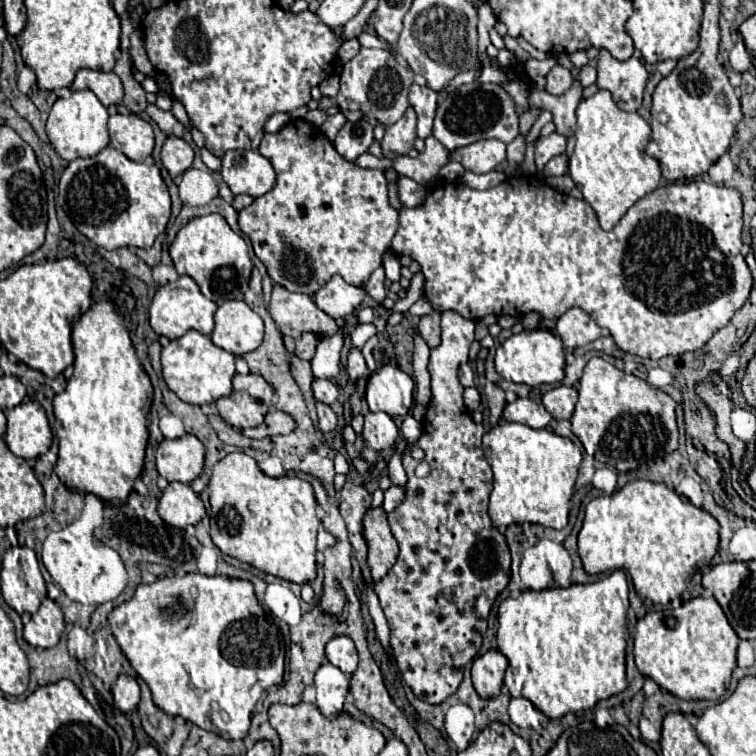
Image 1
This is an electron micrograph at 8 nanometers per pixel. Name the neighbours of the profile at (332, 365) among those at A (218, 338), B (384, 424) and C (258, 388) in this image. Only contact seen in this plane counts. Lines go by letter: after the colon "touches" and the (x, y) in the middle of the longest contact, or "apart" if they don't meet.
A: apart
B: apart
C: apart

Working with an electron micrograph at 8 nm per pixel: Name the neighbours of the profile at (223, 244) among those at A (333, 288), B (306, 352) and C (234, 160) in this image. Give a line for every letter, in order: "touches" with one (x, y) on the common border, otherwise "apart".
A: apart
B: apart
C: apart

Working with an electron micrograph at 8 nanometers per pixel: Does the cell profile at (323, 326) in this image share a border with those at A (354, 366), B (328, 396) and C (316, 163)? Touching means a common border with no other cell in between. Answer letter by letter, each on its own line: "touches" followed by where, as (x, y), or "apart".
A: apart
B: apart
C: touches (292, 290)

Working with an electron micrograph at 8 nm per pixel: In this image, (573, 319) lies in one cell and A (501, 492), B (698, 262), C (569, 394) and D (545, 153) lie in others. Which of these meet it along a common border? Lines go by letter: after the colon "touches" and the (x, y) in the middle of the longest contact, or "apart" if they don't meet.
A: apart
B: touches (584, 312)
C: apart
D: apart

